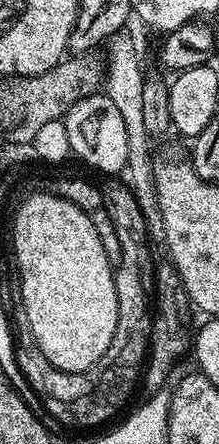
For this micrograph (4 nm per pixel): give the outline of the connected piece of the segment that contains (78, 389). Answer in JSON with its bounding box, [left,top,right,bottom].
[16,176,153,426]

